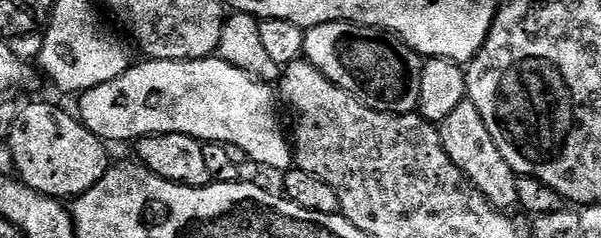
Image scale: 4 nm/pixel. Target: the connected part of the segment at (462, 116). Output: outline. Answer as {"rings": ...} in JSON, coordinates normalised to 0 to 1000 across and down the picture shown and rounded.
{"rings":[[[780,420],[767,429],[747,483],[745,504],[732,521],[735,550],[735,601],[739,630],[745,639],[745,664],[772,739],[794,786],[825,878],[849,891],[862,866],[859,824],[859,773],[864,735],[832,655],[832,622],[825,622],[825,588],[819,588],[819,555],[812,555],[812,521],[805,521],[805,487],[799,487],[799,454]]]}

